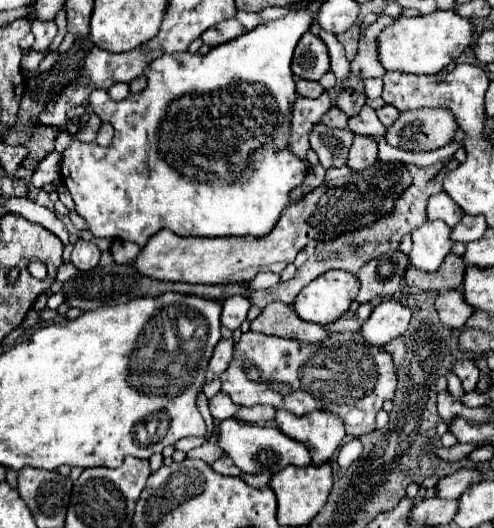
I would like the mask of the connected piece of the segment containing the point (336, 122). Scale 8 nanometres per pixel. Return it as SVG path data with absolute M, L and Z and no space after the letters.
M335 106L329 108L329 110L323 114L321 122L323 122L325 126L331 126L331 128L347 128L347 118L345 118L345 114L341 114Z

